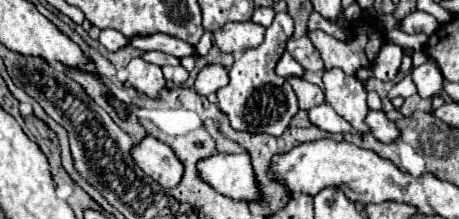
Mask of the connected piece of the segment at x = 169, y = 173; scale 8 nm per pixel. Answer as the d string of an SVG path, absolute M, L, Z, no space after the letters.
M147 135L139 143L135 143L131 157L153 181L167 189L175 187L183 175L181 161L165 143L157 141L155 137Z

